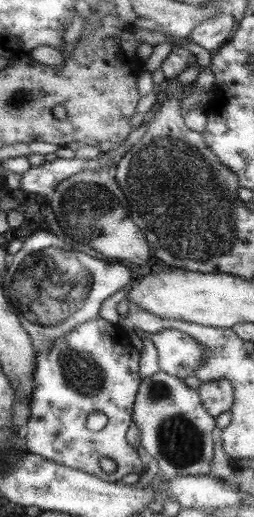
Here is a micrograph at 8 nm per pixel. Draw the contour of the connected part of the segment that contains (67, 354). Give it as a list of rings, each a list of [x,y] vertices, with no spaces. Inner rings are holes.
[[[101,317],[78,325],[54,345],[49,345],[36,352],[35,387],[30,401],[32,416],[25,428],[27,452],[65,467],[86,471],[108,482],[134,479],[147,465],[147,459],[140,458],[138,451],[126,439],[126,432],[134,424],[134,400],[143,379],[138,372],[141,352],[132,346],[129,334],[123,327],[110,324]],[[92,411],[100,411],[108,417],[108,424],[103,430],[88,430],[87,417]],[[100,458],[114,460],[116,471],[106,473],[100,467]]]

